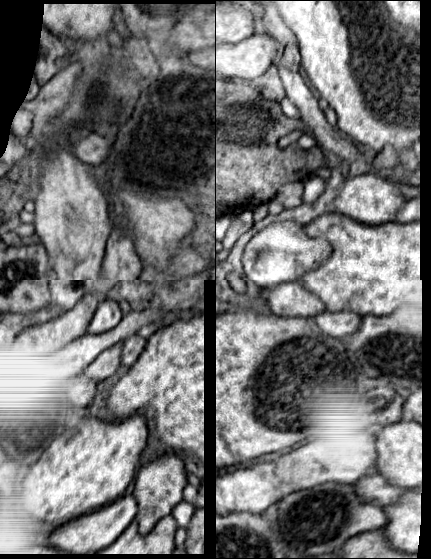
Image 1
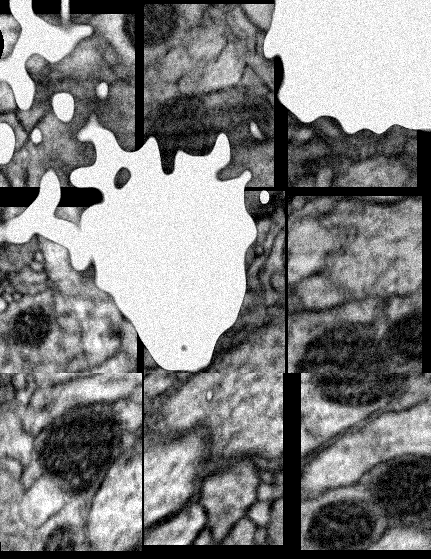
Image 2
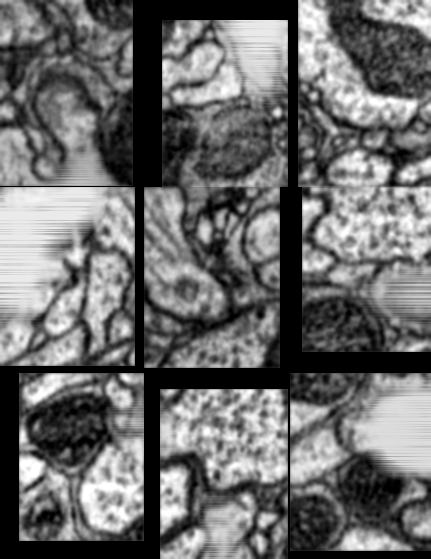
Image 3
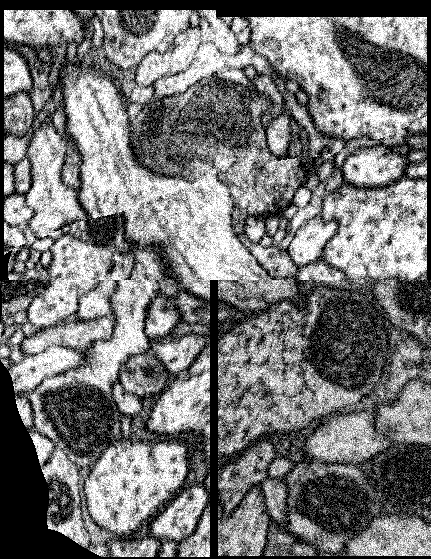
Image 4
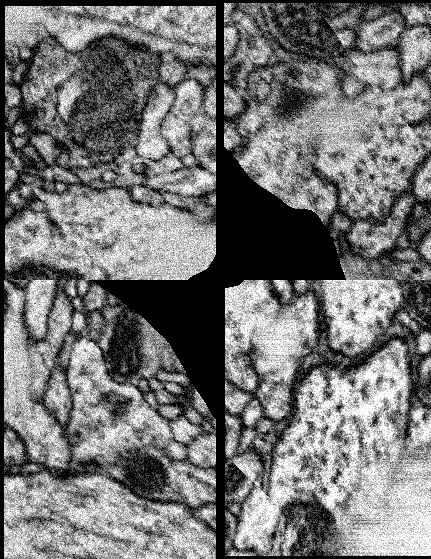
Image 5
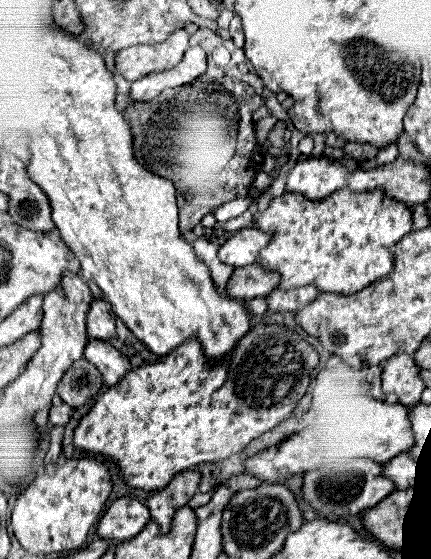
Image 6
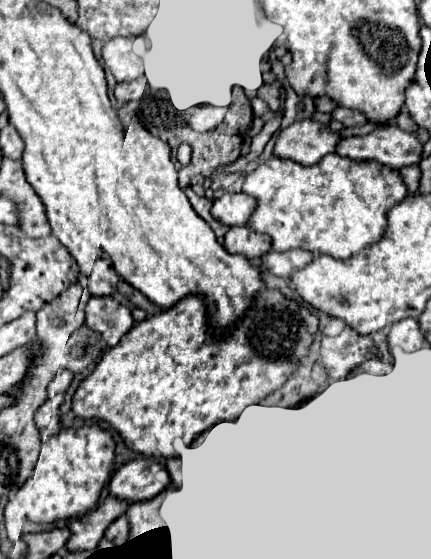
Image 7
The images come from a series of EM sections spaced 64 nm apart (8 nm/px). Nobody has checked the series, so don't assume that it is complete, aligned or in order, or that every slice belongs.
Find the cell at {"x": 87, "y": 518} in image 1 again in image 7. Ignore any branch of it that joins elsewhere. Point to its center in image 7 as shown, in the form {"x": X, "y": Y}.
{"x": 141, "y": 479}

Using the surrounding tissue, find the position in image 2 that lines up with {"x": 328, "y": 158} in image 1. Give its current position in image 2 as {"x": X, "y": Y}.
{"x": 333, "y": 146}

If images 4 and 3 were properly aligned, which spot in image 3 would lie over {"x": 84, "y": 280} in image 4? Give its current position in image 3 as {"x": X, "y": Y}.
{"x": 45, "y": 301}

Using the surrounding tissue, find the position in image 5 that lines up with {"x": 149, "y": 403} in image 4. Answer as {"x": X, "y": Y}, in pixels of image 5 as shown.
{"x": 415, "y": 366}

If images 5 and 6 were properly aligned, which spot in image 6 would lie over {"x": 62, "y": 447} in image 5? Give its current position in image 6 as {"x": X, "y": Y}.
{"x": 65, "y": 277}

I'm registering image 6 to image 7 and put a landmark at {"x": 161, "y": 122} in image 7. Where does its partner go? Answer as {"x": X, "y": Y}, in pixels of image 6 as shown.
{"x": 165, "y": 160}

